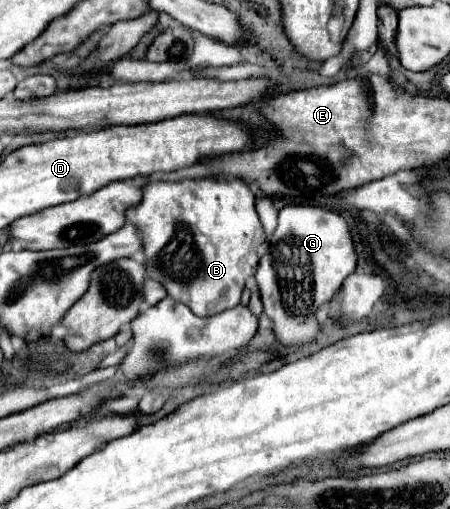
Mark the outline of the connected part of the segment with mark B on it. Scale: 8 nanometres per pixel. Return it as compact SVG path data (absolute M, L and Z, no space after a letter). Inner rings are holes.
M185 178L185 180L155 180L143 186L139 204L127 208L127 220L135 222L143 234L147 276L161 280L169 296L189 306L197 316L217 314L223 308L239 304L241 290L251 274L255 274L265 230L255 212L255 196L247 182L239 178Z

